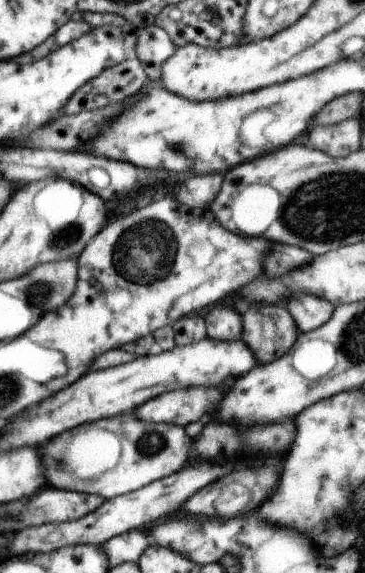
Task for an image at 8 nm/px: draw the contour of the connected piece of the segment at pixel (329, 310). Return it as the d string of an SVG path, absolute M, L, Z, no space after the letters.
M297 294L292 296L292 305L288 305L288 311L300 332L312 332L331 319L335 305L314 294Z

